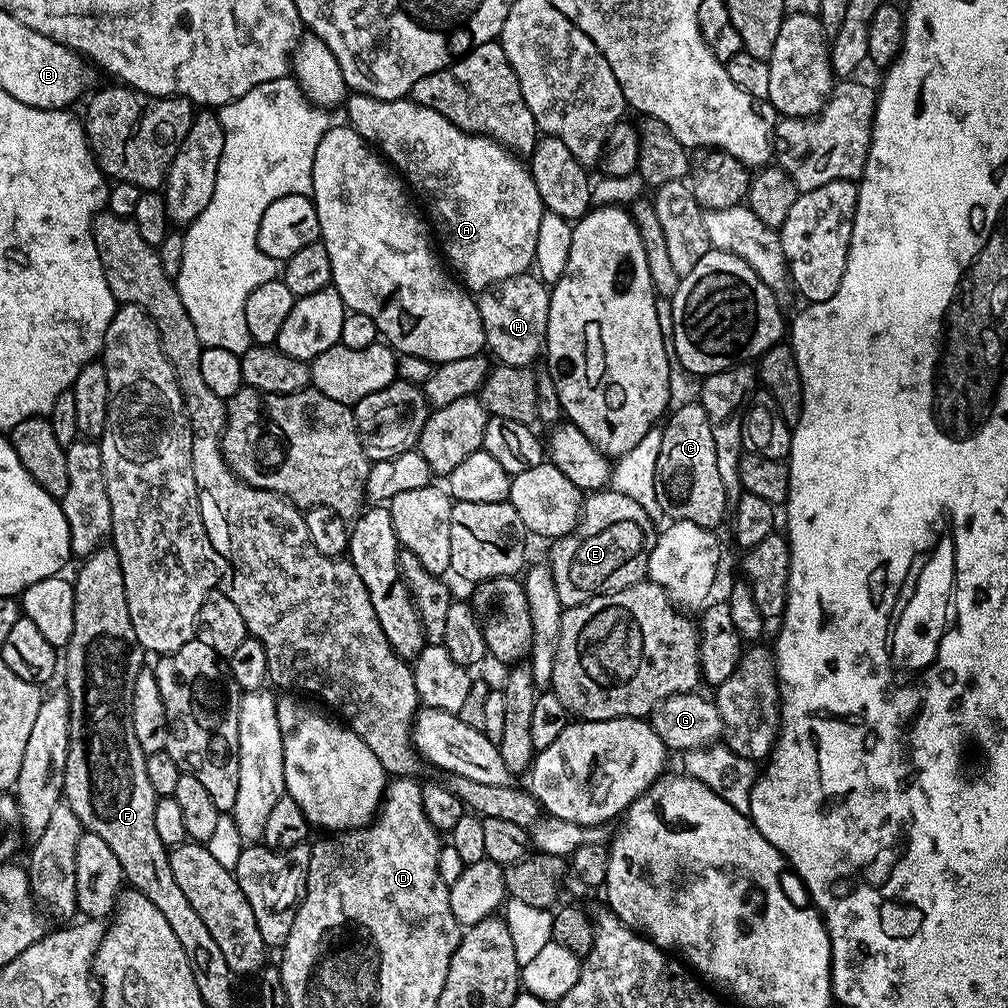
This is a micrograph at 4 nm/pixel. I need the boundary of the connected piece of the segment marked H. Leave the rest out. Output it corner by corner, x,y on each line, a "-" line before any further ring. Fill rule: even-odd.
525,274
522,276
511,276
502,281
501,284
497,284
487,290
481,291
478,296
478,314
482,318
484,323
484,342
487,351
493,352
497,357
495,358
499,363
509,364
515,368
527,368
529,366
535,365
535,360
541,359
542,353
546,348
546,341
548,339
548,319
550,318
550,288
549,285
545,284
543,280
539,278
536,274

